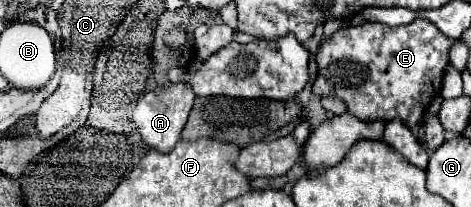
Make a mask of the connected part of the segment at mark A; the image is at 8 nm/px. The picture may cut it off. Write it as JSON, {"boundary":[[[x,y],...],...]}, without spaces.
{"boundary":[[[165,84],[161,88],[149,90],[135,106],[135,110],[141,112],[133,112],[133,122],[143,142],[149,144],[151,148],[157,148],[159,152],[169,152],[181,138],[181,130],[189,118],[193,102],[195,102],[195,92],[191,90],[189,84]]]}

